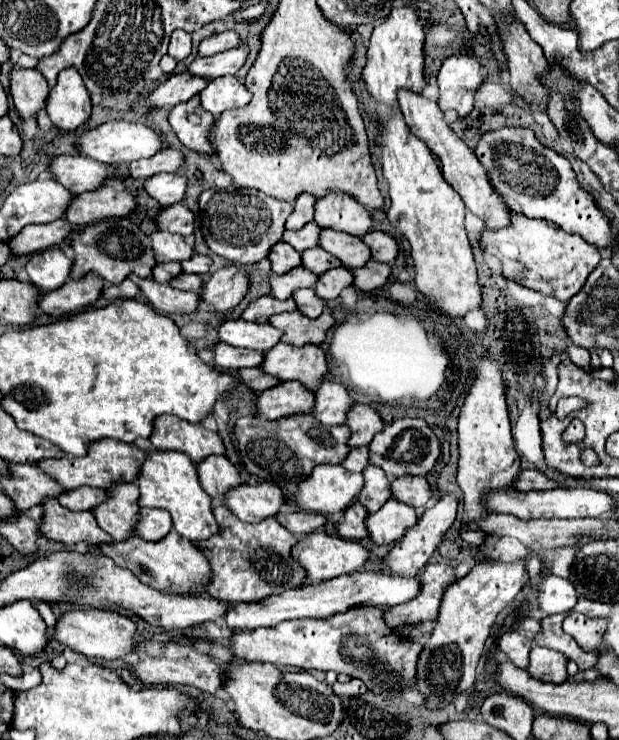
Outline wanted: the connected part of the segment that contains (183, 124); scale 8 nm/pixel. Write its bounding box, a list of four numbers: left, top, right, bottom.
[169,96,217,156]

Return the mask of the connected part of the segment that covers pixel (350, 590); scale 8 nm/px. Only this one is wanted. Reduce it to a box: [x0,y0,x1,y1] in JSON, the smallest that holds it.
[225,572,421,630]

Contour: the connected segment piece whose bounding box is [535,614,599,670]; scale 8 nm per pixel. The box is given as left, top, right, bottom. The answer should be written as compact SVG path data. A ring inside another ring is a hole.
M553 614L553 616L547 616L541 620L541 632L535 636L535 642L539 646L553 648L553 650L565 654L579 666L579 670L593 668L599 658L599 650L585 652L571 636L567 636L561 630L561 614Z

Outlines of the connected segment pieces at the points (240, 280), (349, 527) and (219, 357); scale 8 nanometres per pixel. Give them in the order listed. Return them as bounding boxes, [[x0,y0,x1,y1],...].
[[201,266,249,312],[337,502,369,540],[215,342,263,370]]

